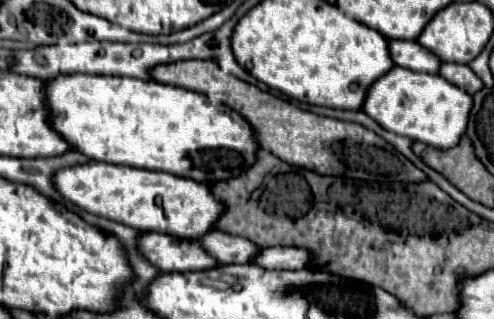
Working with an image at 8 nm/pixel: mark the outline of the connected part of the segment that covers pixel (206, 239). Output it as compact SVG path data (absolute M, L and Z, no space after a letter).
M213 230L201 238L203 248L219 260L219 264L251 264L259 254L259 246L241 236L231 236L221 230Z

